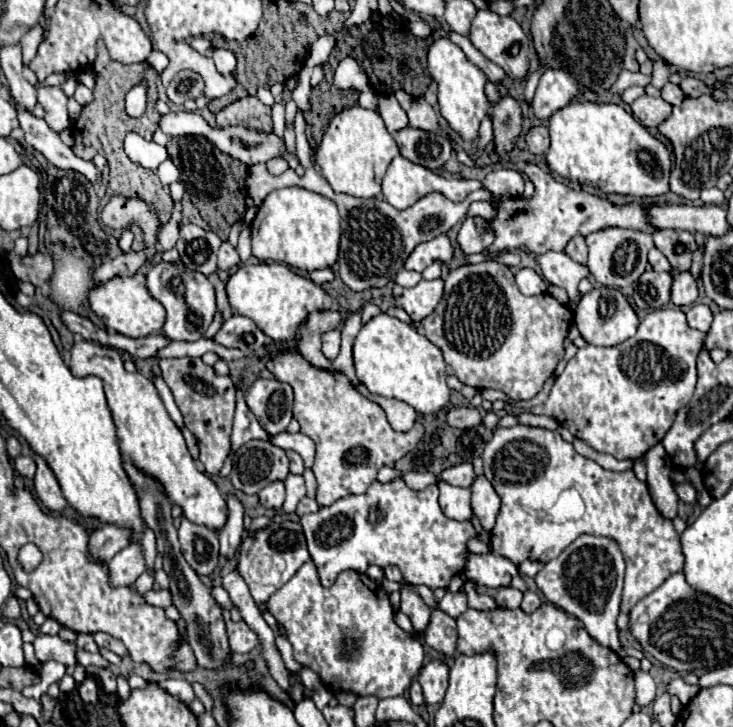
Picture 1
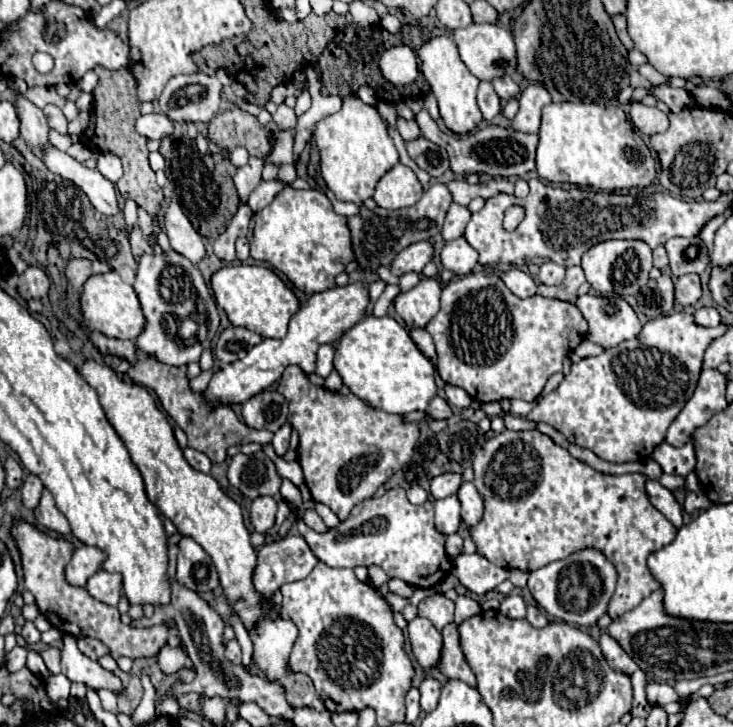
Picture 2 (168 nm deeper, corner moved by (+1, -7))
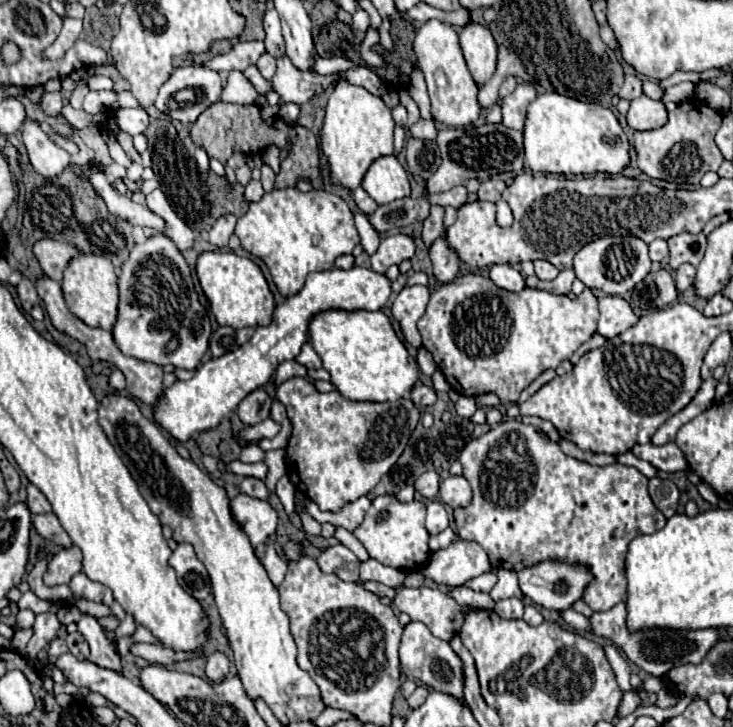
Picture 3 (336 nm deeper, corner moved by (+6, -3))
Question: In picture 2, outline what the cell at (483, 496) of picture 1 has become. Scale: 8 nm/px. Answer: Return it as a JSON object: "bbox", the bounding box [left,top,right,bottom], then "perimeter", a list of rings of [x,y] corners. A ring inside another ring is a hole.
{"bbox":[457,481,483,525],"perimeter":[[[463,481],[459,491],[457,491],[459,503],[461,503],[461,519],[467,525],[475,525],[479,523],[479,519],[483,517],[483,499],[477,493],[475,485],[469,481]]]}

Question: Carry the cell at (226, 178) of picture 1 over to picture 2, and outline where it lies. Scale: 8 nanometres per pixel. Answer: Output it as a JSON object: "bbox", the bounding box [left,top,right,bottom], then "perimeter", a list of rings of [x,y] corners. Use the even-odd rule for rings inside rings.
{"bbox":[159,137,241,241],"perimeter":[[[163,137],[159,153],[165,157],[167,179],[175,183],[183,213],[203,237],[211,241],[217,239],[241,205],[241,199],[233,185],[235,167],[225,157],[221,157],[221,153],[201,157],[195,141],[191,141],[189,137]]]}

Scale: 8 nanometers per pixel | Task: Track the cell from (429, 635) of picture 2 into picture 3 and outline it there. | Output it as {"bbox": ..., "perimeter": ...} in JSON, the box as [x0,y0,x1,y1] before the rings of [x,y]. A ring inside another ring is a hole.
{"bbox":[400,621,462,699],"perimeter":[[[410,621],[404,627],[402,643],[400,643],[400,669],[406,677],[414,677],[428,687],[450,693],[458,699],[462,699],[462,661],[460,657],[452,651],[448,641],[442,641],[430,633],[430,629],[420,623],[420,621]]]}

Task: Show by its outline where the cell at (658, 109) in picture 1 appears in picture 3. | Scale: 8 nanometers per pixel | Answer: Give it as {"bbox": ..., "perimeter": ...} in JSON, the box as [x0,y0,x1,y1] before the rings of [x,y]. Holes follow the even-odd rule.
{"bbox":[626,97,668,131],"perimeter":[[[650,97],[632,99],[626,117],[628,117],[628,125],[632,129],[636,129],[636,131],[658,129],[668,121],[664,103],[662,101],[654,101]]]}

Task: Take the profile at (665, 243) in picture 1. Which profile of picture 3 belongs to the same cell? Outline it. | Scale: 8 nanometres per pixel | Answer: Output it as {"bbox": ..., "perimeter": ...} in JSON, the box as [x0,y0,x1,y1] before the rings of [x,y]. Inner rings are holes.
{"bbox":[668,233,706,269],"perimeter":[[[680,233],[668,239],[670,249],[670,267],[678,269],[682,263],[690,263],[694,267],[700,265],[706,249],[706,237],[704,233],[692,235],[692,233]]]}

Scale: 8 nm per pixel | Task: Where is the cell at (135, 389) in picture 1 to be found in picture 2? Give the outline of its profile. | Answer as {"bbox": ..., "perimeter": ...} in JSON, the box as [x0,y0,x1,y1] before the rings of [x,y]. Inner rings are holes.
{"bbox":[79,361,325,711],"perimeter":[[[87,361],[79,371],[97,391],[109,423],[125,443],[135,467],[145,481],[147,497],[159,507],[163,517],[173,521],[183,537],[195,539],[211,557],[231,611],[249,631],[249,637],[253,641],[253,661],[257,669],[265,675],[267,681],[279,683],[285,689],[287,701],[293,709],[311,707],[315,711],[325,711],[325,705],[321,697],[317,697],[311,679],[303,673],[289,671],[289,653],[297,639],[297,625],[281,613],[273,619],[273,599],[261,597],[261,593],[253,585],[257,551],[253,549],[249,531],[243,525],[241,507],[221,491],[219,483],[211,475],[201,473],[187,463],[181,447],[175,441],[167,415],[157,409],[153,397],[145,387],[137,383],[123,383],[113,369],[95,361]]]}

